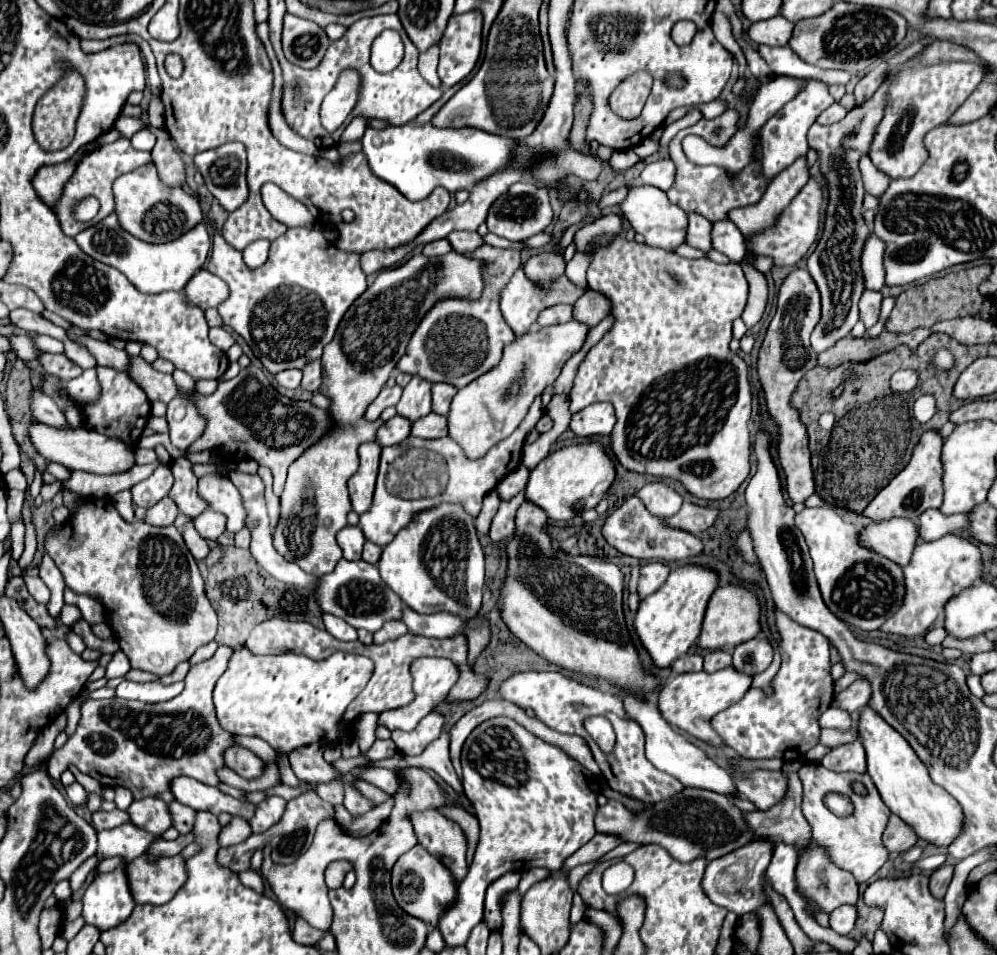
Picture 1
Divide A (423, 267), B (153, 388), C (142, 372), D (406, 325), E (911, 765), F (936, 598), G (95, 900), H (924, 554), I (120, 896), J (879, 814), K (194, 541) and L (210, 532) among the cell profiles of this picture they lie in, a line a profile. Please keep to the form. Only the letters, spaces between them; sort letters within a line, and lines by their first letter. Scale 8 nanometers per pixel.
A D
B C
E
F H
G I
J
K
L

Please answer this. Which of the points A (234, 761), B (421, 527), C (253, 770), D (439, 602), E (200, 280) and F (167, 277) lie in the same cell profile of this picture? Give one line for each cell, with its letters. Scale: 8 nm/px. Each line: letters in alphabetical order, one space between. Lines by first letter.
A C
B D
E
F

